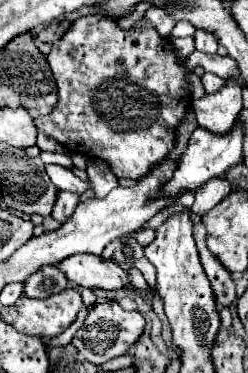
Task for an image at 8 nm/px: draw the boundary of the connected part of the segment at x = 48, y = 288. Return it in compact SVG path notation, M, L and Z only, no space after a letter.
M44 266L26 280L24 294L28 298L48 298L62 292L64 288L68 288L64 272L60 272L56 266Z

